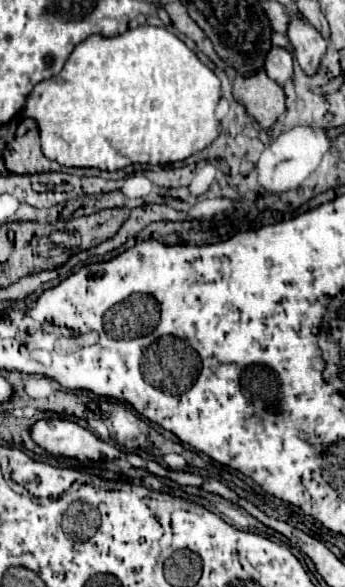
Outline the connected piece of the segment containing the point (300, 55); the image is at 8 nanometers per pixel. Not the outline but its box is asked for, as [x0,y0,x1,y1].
[287,18,327,74]

